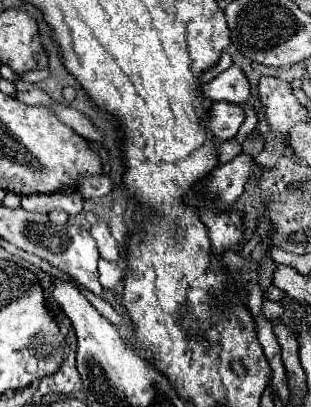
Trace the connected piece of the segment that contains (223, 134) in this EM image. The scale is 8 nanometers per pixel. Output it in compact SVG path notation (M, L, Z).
M213 102L205 124L219 140L225 142L237 136L237 130L243 124L243 120L245 120L245 112L241 106L231 102Z

